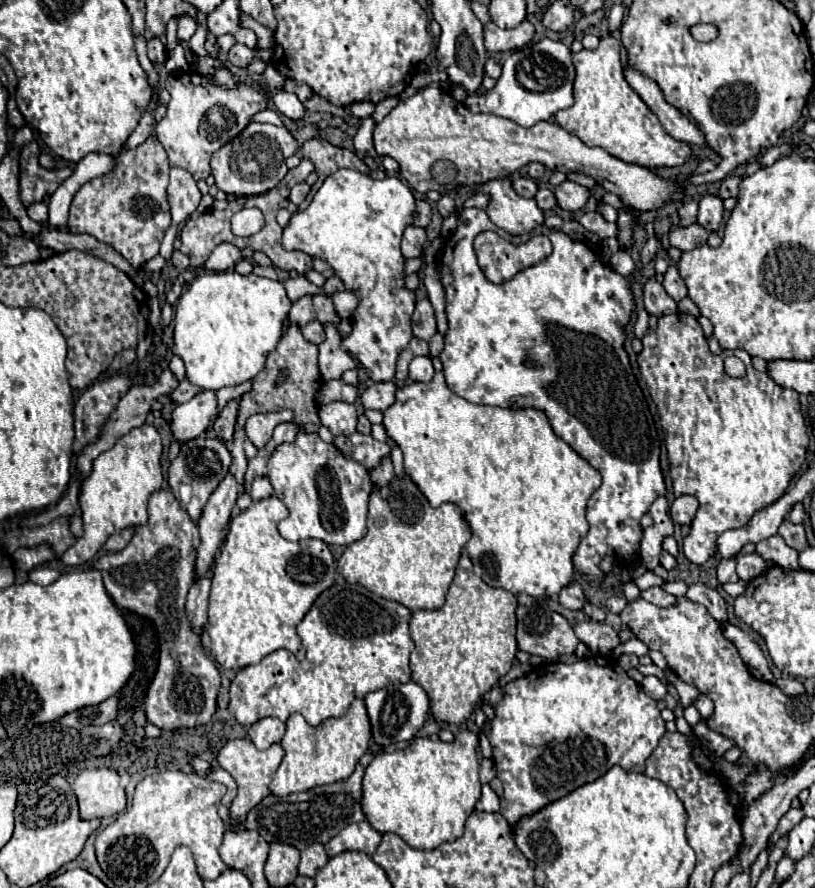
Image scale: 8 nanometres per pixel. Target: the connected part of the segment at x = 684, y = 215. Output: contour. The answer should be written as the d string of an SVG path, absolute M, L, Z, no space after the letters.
M696 200L684 202L684 206L678 210L680 226L690 226L690 224L694 224L694 222L696 222L696 214L698 214L698 202L696 202Z

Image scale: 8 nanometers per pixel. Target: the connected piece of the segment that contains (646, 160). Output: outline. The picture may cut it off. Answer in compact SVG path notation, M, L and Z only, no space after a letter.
M604 36L596 50L582 50L572 54L572 58L576 66L574 104L556 114L556 122L562 128L576 134L586 146L598 146L622 162L644 168L680 166L690 158L690 146L666 134L658 118L628 86L622 74L620 42L616 38Z

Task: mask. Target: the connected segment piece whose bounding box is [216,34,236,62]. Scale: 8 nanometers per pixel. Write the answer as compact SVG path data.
M225 34L217 38L217 45L220 46L220 60L224 60L226 62L226 54L228 54L228 50L236 44L236 40L234 36L231 34Z

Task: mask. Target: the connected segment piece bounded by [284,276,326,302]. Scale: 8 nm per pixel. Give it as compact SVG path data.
M298 276L298 278L288 278L288 280L284 280L284 288L286 288L286 292L288 292L288 298L290 298L292 302L306 295L320 293L326 294L322 288L314 286L314 284L310 284L310 282L308 282L304 276Z

